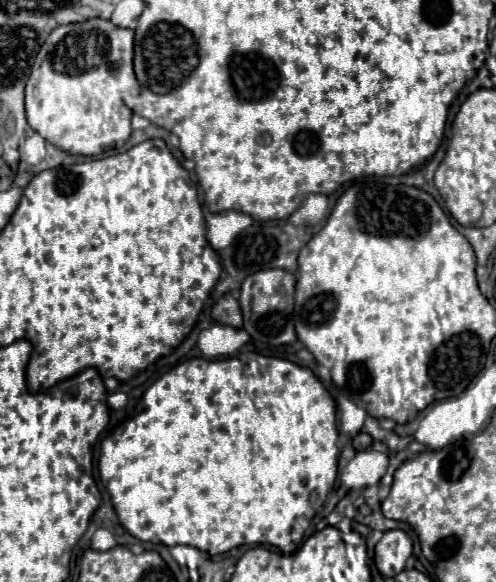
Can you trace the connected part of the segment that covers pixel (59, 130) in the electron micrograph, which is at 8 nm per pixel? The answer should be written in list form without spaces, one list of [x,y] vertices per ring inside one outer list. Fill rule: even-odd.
[[[92,18],[80,24],[58,26],[48,40],[42,44],[36,62],[32,66],[30,78],[26,82],[26,118],[28,124],[56,148],[80,154],[98,156],[108,148],[122,148],[130,138],[130,118],[132,110],[124,104],[122,96],[126,92],[138,92],[140,84],[134,76],[132,56],[134,56],[134,30],[118,28],[110,20]]]

